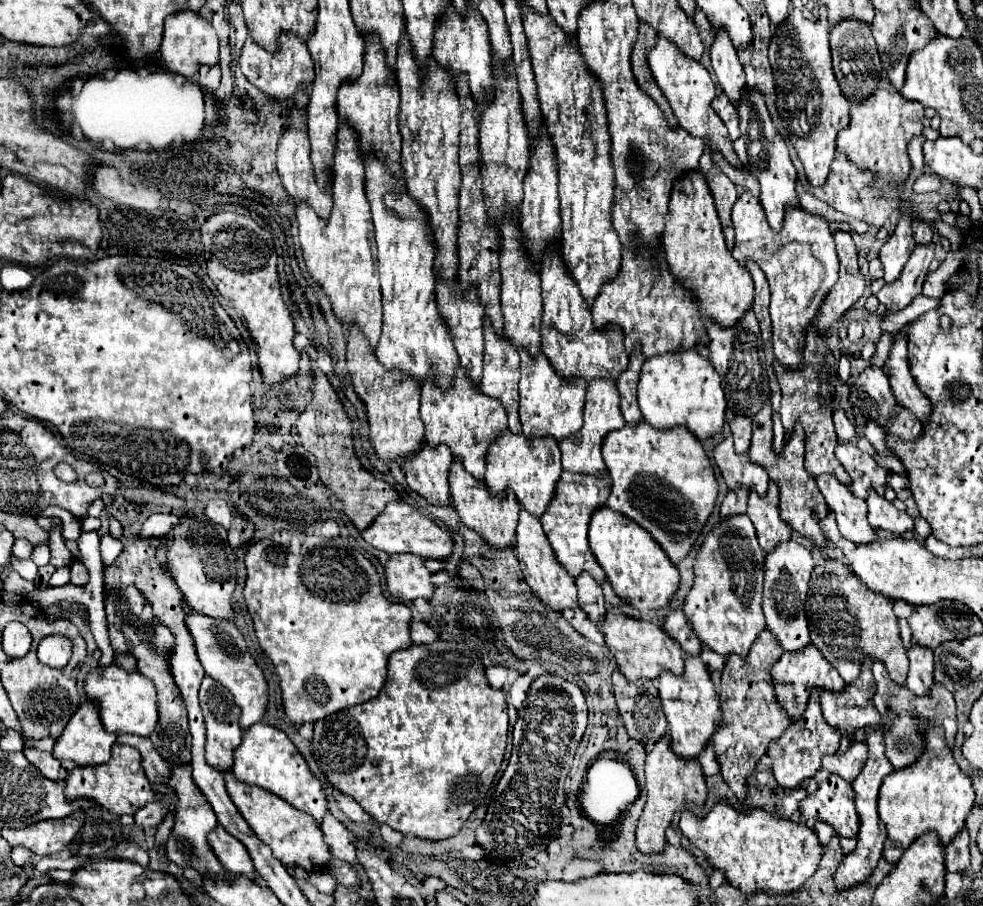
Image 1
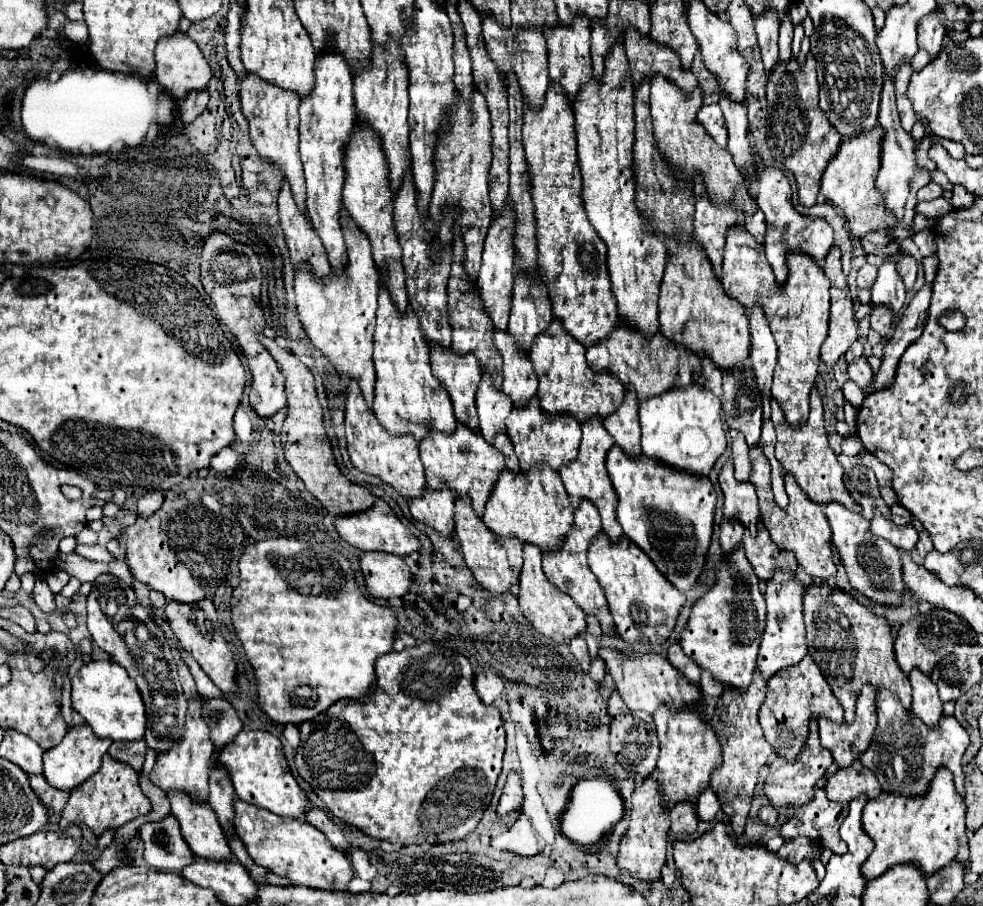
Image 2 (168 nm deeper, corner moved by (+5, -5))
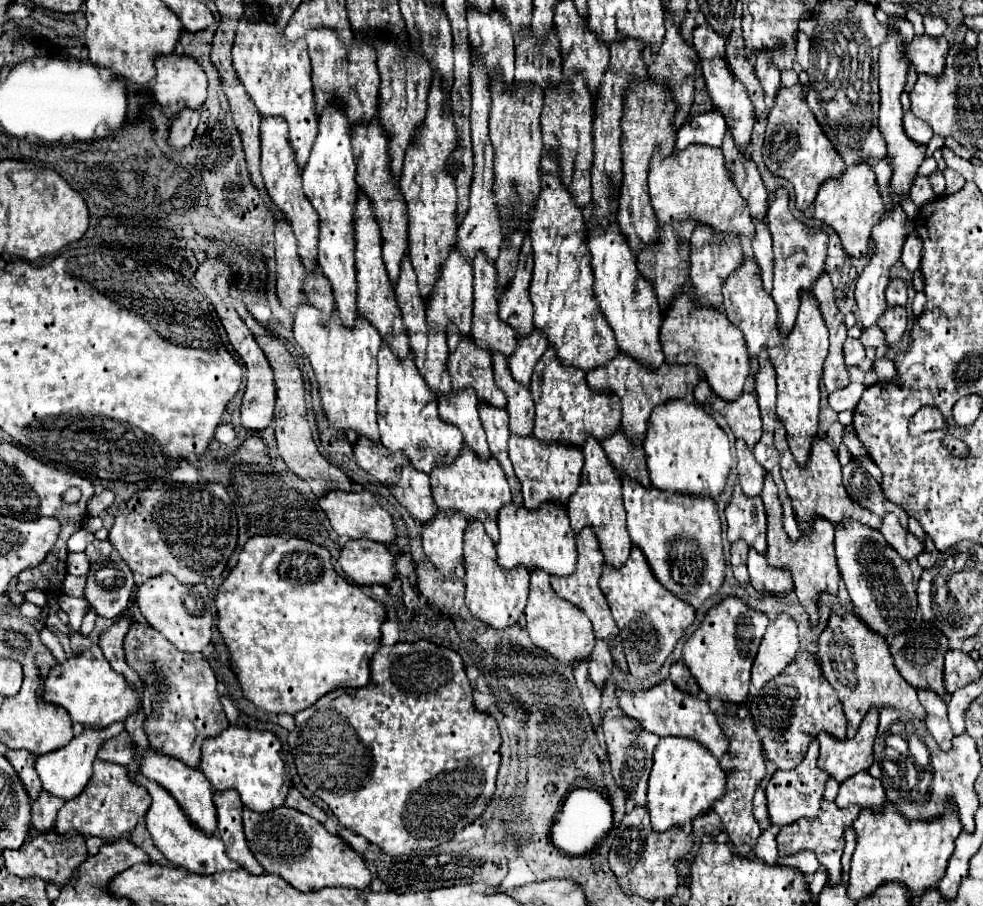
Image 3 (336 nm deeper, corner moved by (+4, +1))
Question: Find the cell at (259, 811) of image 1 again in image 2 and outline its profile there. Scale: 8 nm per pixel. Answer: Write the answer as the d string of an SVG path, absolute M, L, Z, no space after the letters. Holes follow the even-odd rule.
M237 800L235 830L253 862L281 878L287 878L293 886L307 886L319 890L347 890L347 884L355 874L349 858L341 850L333 848L333 844L325 838L325 834L321 834L321 830L309 826L303 820L283 818L269 810Z

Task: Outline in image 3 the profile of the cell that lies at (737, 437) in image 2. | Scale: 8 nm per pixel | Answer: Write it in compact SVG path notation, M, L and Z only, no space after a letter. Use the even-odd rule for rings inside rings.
M736 444L736 450L738 450L738 482L742 486L742 492L746 496L758 496L762 492L762 482L764 482L764 468L756 462L754 454L750 448L740 448L740 444Z

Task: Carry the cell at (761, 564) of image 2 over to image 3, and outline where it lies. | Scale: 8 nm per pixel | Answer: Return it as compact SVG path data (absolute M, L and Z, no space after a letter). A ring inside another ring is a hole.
M750 548L748 552L748 572L750 572L750 584L756 590L772 594L786 594L788 590L792 590L790 570L768 566L766 556L756 552L756 548Z

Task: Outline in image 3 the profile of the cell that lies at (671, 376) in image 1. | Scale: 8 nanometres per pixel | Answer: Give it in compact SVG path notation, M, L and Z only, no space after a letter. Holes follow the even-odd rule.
M668 400L658 404L648 418L644 450L650 480L656 488L664 488L666 492L710 496L716 500L726 486L732 466L730 442L726 432L702 404L688 404L686 400Z

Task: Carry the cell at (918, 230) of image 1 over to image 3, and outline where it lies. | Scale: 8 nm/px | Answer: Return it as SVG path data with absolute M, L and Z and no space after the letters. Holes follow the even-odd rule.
M902 278L890 280L890 284L886 288L886 302L888 302L888 306L892 306L892 304L906 306L908 294L906 294L906 282Z

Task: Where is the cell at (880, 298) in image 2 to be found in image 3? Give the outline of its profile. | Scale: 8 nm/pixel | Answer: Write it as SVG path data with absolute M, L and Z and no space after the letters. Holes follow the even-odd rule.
M888 306L878 318L878 326L886 332L886 342L896 344L906 330L906 308L904 306Z

